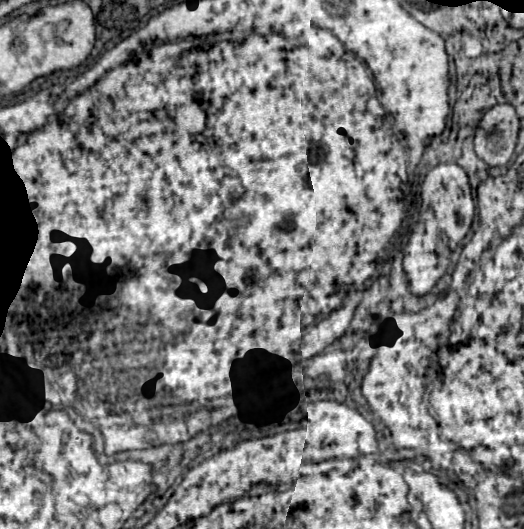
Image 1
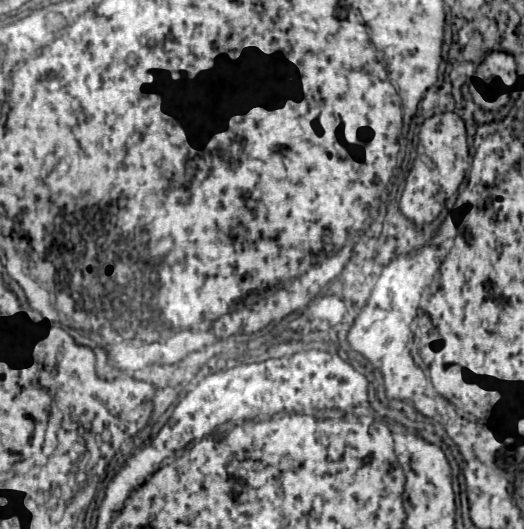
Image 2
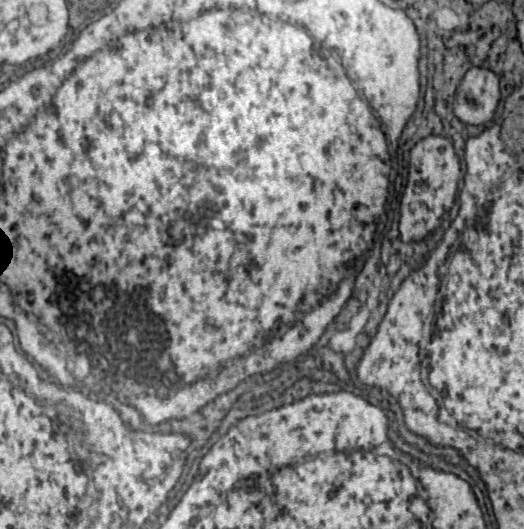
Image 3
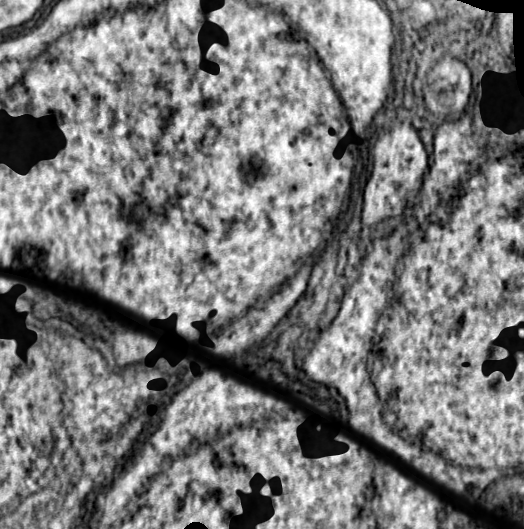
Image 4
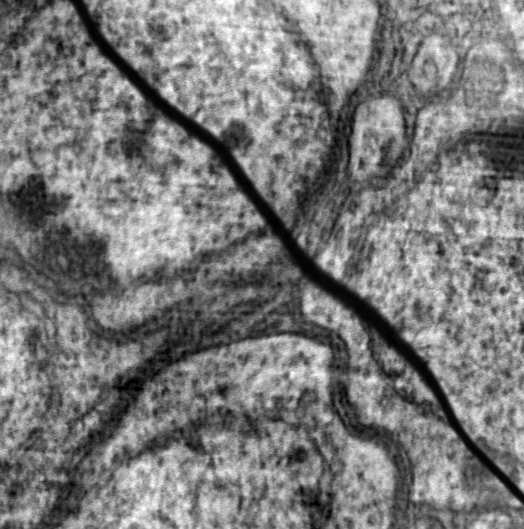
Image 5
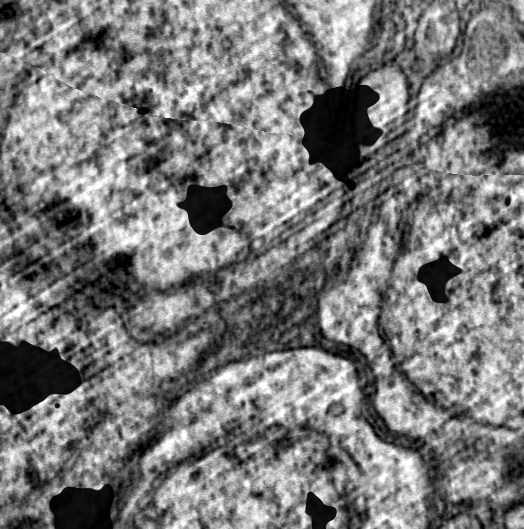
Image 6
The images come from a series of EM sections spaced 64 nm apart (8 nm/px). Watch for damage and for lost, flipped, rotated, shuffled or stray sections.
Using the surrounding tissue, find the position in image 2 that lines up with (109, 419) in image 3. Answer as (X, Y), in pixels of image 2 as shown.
(92, 355)

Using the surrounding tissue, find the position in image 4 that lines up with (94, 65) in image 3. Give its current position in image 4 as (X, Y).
(67, 41)

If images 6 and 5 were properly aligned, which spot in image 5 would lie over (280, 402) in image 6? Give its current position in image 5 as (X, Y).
(250, 392)

